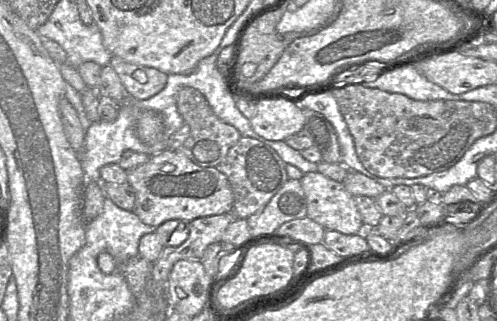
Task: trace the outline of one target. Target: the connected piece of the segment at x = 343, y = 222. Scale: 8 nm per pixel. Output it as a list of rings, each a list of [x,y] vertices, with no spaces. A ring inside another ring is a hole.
[[[319,172],[305,173],[300,179],[307,205],[307,217],[325,230],[345,235],[362,233],[364,224],[354,197],[342,183]]]

